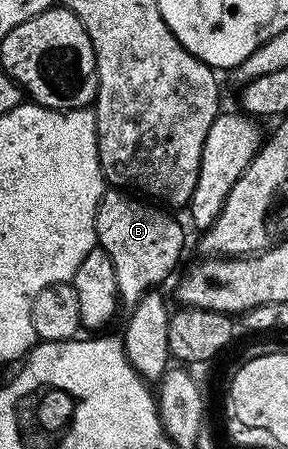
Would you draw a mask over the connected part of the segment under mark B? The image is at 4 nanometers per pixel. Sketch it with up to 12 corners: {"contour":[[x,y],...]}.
{"contour":[[107,189],[95,216],[128,310],[184,248],[169,211]]}

